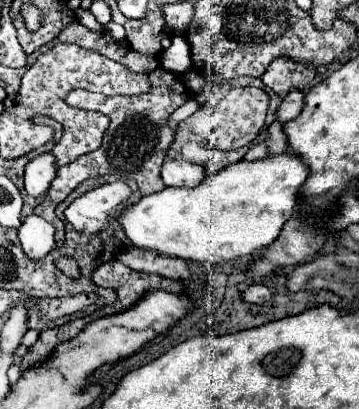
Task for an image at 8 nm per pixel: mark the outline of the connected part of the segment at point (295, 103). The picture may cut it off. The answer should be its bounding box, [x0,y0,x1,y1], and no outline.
[277,89,305,121]

